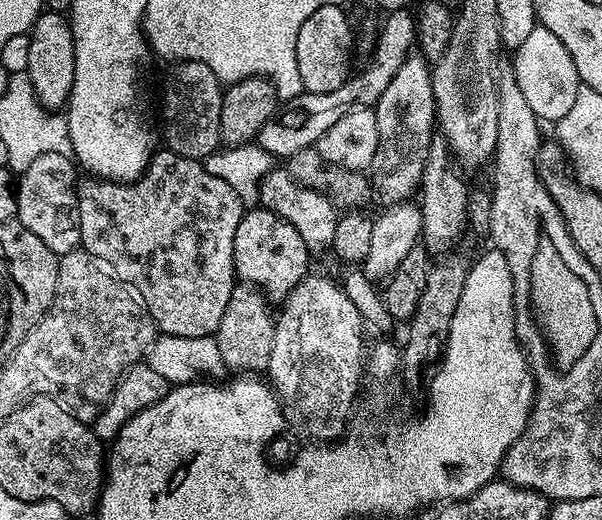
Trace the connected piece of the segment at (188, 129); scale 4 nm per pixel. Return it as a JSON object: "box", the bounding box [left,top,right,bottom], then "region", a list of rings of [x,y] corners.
{"box":[161,59,223,161],"region":[[[194,59],[177,61],[172,64],[169,76],[165,79],[165,88],[161,91],[161,123],[165,126],[165,143],[168,150],[176,155],[182,155],[188,159],[198,161],[208,160],[208,155],[216,147],[222,146],[221,134],[219,133],[219,113],[223,113],[223,84],[220,79],[203,65]]]}

